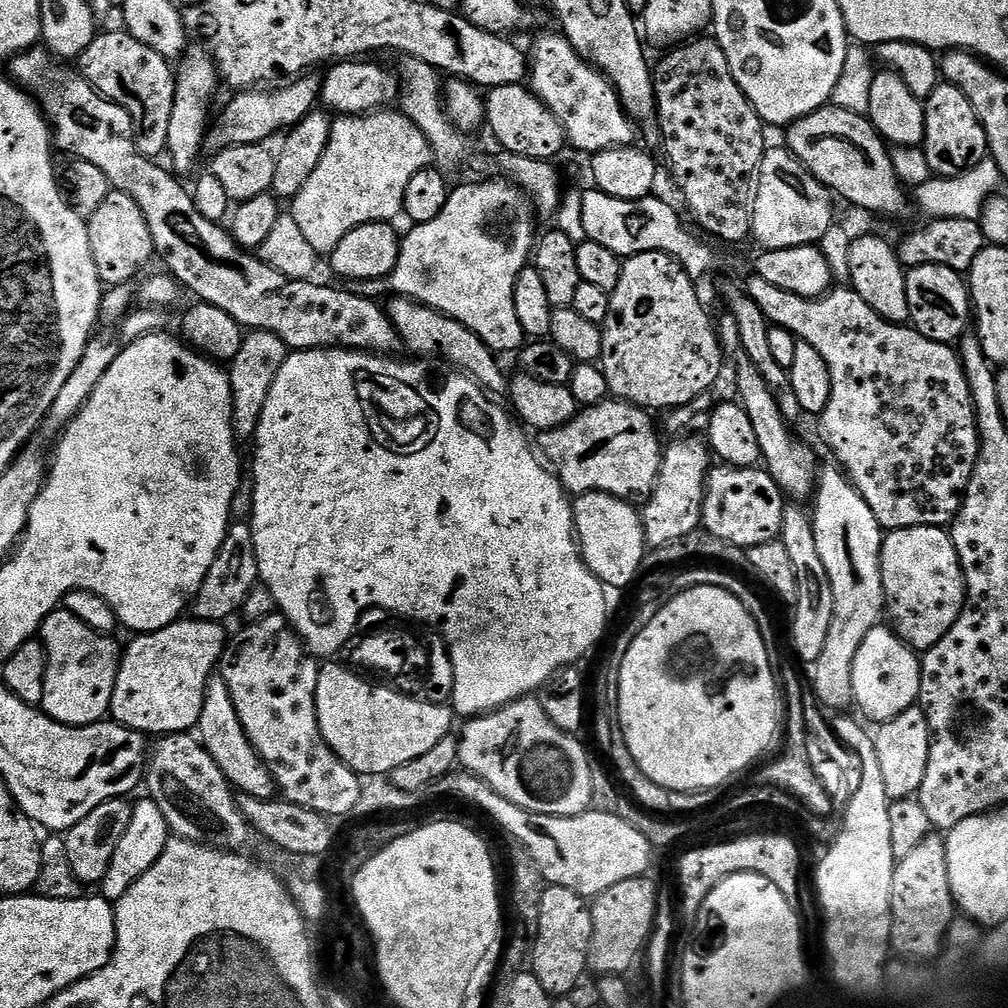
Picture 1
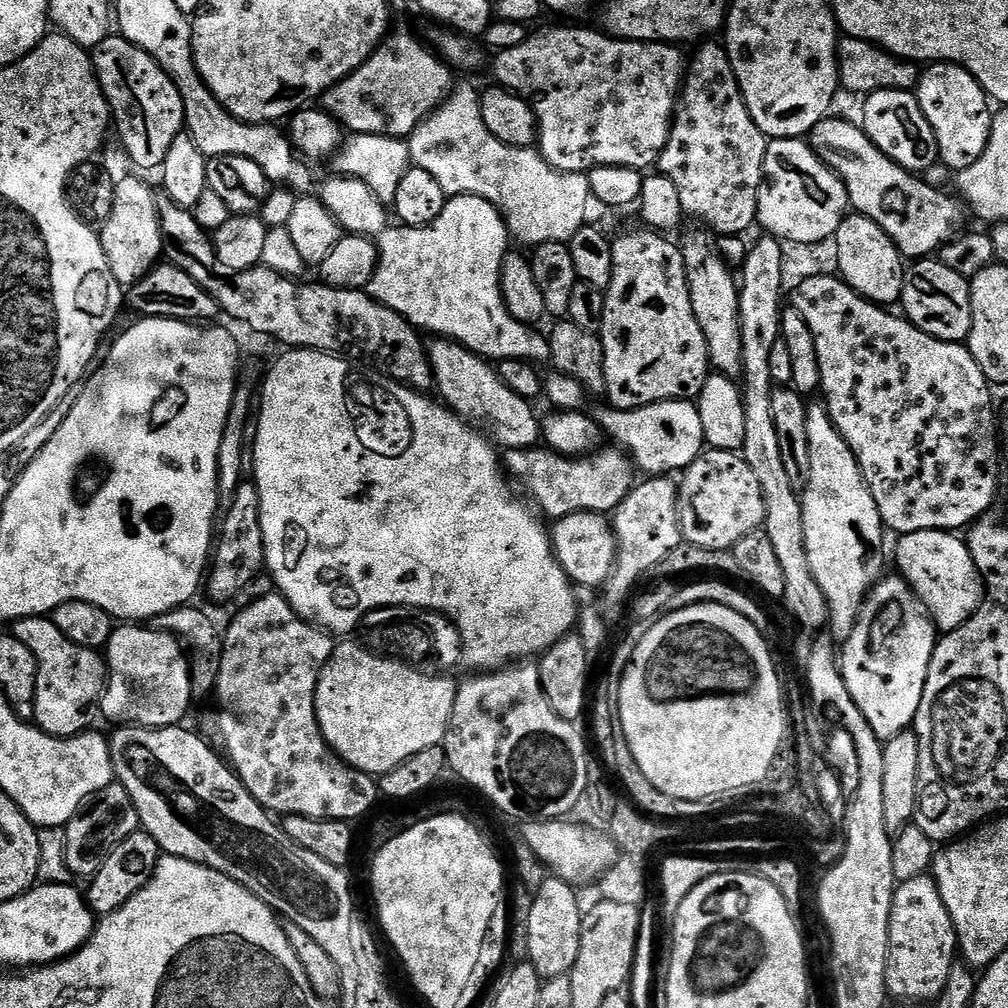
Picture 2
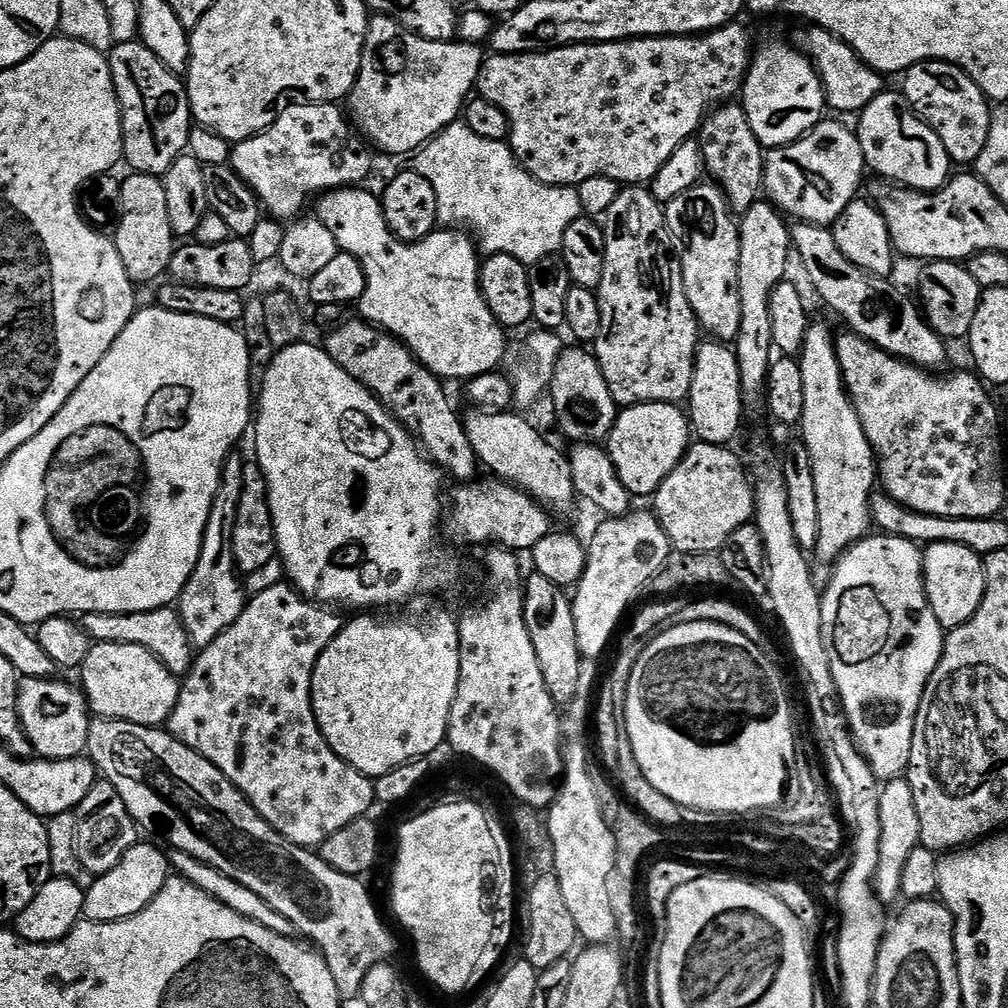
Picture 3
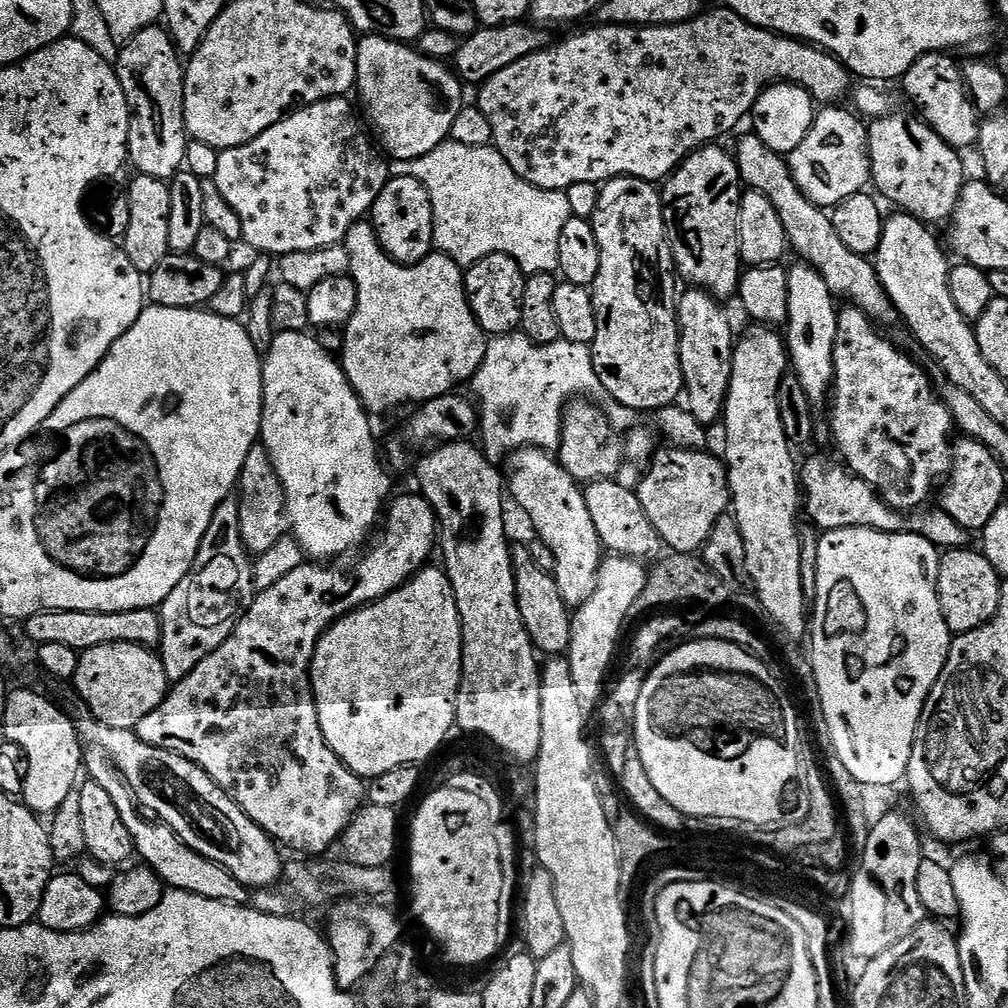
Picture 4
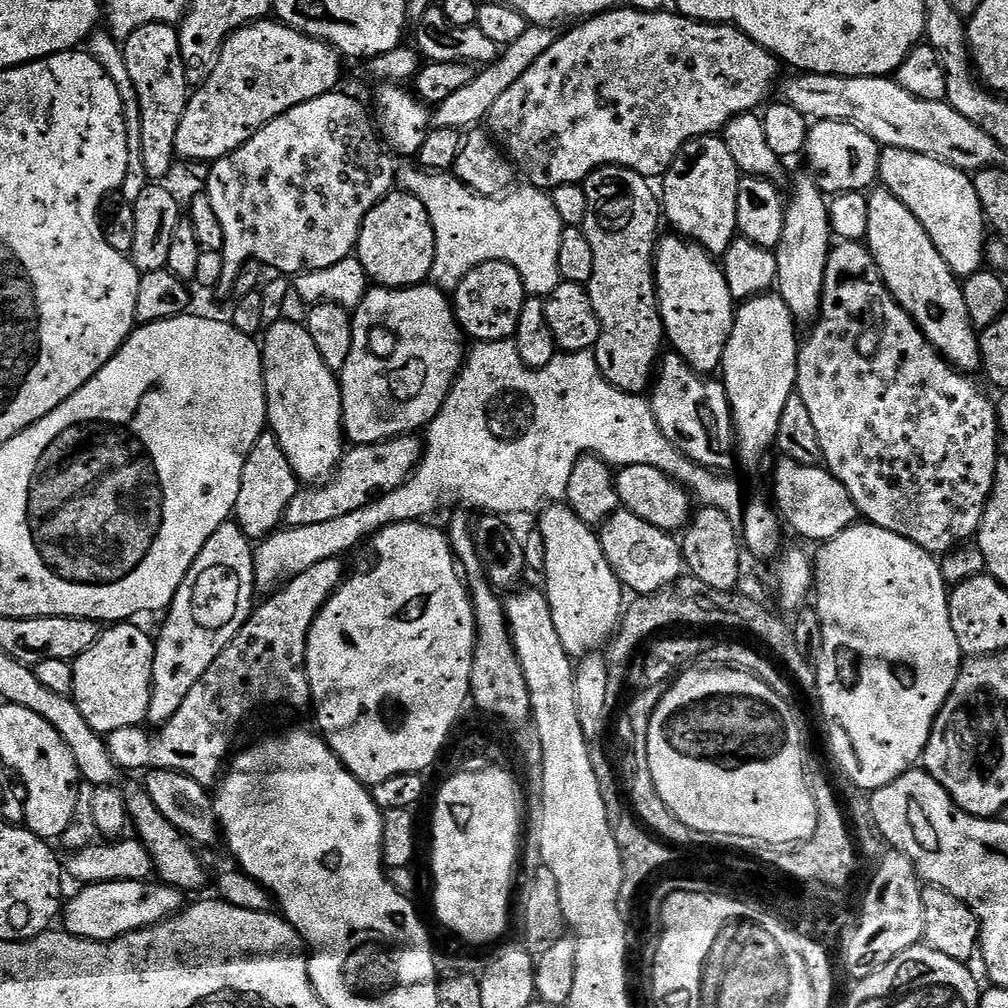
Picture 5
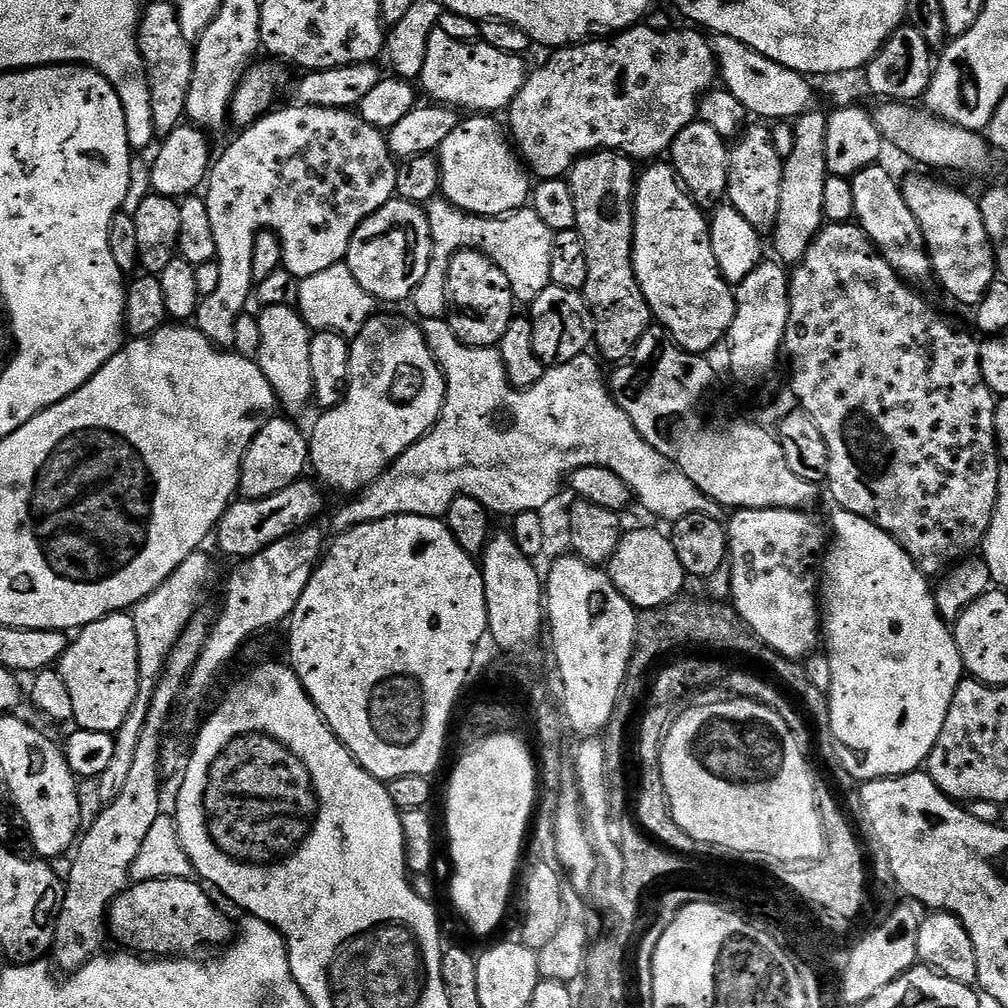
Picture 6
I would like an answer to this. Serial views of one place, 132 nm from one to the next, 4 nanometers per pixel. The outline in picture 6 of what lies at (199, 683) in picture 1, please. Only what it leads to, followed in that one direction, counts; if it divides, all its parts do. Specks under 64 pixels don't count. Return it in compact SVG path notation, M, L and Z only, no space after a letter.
M127 611L113 612L106 618L102 618L93 624L87 624L79 629L80 636L69 643L64 651L64 656L58 662L58 671L62 682L66 682L66 690L70 690L70 699L74 702L75 721L86 732L111 732L115 734L122 722L126 722L126 716L130 714L130 708L134 706L134 700L138 694L138 637L134 635L134 622Z

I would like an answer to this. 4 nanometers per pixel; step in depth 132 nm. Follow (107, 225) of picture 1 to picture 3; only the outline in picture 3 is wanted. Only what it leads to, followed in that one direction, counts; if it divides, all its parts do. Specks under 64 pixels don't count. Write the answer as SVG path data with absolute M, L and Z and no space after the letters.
M132 174L129 177L128 181L125 179L120 185L120 221L114 233L114 243L118 250L118 258L122 258L122 266L126 266L126 274L132 279L133 284L143 286L151 280L159 281L159 276L168 272L178 240L170 226L170 213L166 210L163 179L143 174Z

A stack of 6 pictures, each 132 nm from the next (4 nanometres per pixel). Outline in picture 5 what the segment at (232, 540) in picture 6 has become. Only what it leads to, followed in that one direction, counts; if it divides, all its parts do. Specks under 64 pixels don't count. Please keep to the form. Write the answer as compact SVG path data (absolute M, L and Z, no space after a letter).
M416 434L395 436L377 444L349 447L341 455L340 463L336 465L331 476L315 486L301 487L294 494L284 515L284 524L289 528L314 526L317 522L330 522L333 518L354 514L354 510L362 510L362 506L382 498L385 492L398 490L398 486L402 486L412 475L423 455L423 443Z

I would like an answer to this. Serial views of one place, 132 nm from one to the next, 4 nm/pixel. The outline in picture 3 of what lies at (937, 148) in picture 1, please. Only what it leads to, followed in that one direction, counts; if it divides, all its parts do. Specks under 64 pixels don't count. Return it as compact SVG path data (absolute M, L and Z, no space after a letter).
M924 60L909 68L903 80L902 95L920 120L942 138L942 146L946 146L953 165L975 165L992 125L993 109L983 90L961 68L945 60Z

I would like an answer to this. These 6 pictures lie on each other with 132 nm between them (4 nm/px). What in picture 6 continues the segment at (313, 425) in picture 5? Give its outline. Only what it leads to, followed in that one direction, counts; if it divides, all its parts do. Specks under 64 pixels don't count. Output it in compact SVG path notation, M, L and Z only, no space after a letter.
M288 304L263 309L258 319L262 330L262 350L258 357L262 374L266 374L266 382L270 382L279 407L300 412L307 406L308 400L310 404L313 399L314 374L310 374L312 332L308 323L301 318L295 307Z

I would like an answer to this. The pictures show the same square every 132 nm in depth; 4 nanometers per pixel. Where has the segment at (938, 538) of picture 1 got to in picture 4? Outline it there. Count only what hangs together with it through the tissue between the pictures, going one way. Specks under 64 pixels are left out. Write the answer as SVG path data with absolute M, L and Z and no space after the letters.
M971 547L945 551L941 555L940 566L936 569L936 589L942 614L946 618L946 626L954 634L978 630L983 624L990 622L1000 601L1002 581L999 574L994 566L990 566L983 551L972 551Z

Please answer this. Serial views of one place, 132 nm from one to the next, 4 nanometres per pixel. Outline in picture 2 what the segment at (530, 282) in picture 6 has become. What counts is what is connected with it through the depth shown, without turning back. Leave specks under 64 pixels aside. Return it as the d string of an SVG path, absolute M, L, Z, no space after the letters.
M468 84L456 90L407 137L409 161L415 167L434 174L445 197L481 196L483 200L489 200L504 217L508 235L515 243L517 240L520 244L535 246L571 240L587 221L584 219L588 216L588 200L592 196L587 175L583 172L559 172L544 161L544 156L535 147L511 148L498 142L498 138L486 130L486 122L482 122L480 92Z

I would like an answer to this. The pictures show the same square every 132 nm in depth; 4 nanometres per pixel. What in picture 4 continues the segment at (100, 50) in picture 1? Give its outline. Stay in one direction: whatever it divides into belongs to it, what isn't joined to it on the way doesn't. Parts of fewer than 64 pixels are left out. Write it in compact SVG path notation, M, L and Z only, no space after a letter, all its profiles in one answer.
M167 27L143 28L134 34L134 38L130 38L130 42L119 49L114 67L128 99L128 110L132 113L132 125L128 131L131 167L136 167L139 175L171 181L185 167L184 155L190 137L184 125L185 65Z

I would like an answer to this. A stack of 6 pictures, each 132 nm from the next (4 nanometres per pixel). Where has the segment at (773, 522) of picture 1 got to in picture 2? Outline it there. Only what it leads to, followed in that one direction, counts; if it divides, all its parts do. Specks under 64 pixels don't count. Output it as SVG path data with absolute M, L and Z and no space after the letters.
M717 448L701 452L689 468L683 469L678 491L680 535L694 546L726 552L764 523L762 486L758 486L758 478L754 478L754 470L744 461L743 455Z

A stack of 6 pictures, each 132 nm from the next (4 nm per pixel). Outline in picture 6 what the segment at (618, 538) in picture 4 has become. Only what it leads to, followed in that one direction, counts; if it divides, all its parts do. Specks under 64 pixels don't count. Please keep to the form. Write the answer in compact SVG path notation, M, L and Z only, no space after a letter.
M632 528L621 535L618 550L606 565L608 576L616 589L627 598L637 610L645 608L661 608L681 595L686 581L686 573L682 562L678 562L678 554L674 554L674 546L667 535L655 532L652 528Z

